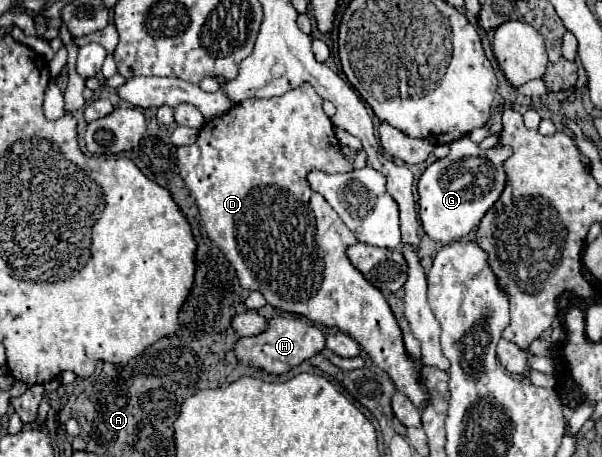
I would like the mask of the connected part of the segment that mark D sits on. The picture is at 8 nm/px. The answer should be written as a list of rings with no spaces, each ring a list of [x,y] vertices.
[[[299,86],[295,92],[287,92],[283,96],[277,96],[277,98],[247,98],[243,102],[239,102],[235,108],[231,108],[227,114],[215,118],[215,120],[209,120],[199,136],[197,136],[197,142],[191,144],[191,146],[181,146],[177,150],[177,164],[179,164],[179,172],[185,180],[185,184],[189,186],[191,190],[191,196],[195,198],[197,206],[199,206],[199,214],[201,214],[201,220],[205,224],[205,230],[207,230],[207,236],[221,248],[221,252],[225,254],[225,258],[235,266],[237,270],[237,278],[239,278],[239,284],[247,290],[259,290],[267,302],[275,308],[281,308],[285,312],[293,312],[293,314],[301,314],[305,318],[309,318],[311,322],[315,324],[323,324],[323,326],[329,326],[329,328],[339,328],[341,332],[345,334],[351,334],[351,338],[355,338],[355,342],[371,356],[371,360],[383,368],[393,384],[397,386],[399,392],[403,392],[419,410],[423,410],[427,406],[427,402],[431,402],[431,394],[421,378],[421,362],[419,360],[413,360],[409,354],[407,354],[407,348],[403,344],[403,334],[401,334],[401,328],[385,300],[385,296],[381,294],[381,290],[375,290],[375,286],[371,286],[363,274],[359,274],[359,270],[355,270],[355,266],[351,266],[351,260],[347,258],[347,248],[353,246],[357,242],[355,234],[341,222],[341,218],[337,216],[337,212],[327,204],[327,200],[321,196],[321,194],[315,194],[305,176],[309,170],[313,168],[319,168],[321,172],[327,172],[327,174],[337,174],[337,172],[351,172],[353,164],[349,160],[345,160],[345,156],[341,154],[341,148],[339,148],[339,142],[335,138],[335,132],[333,132],[333,124],[329,120],[329,116],[323,112],[321,108],[323,104],[323,98],[319,98],[317,92],[311,90],[311,86]]]

